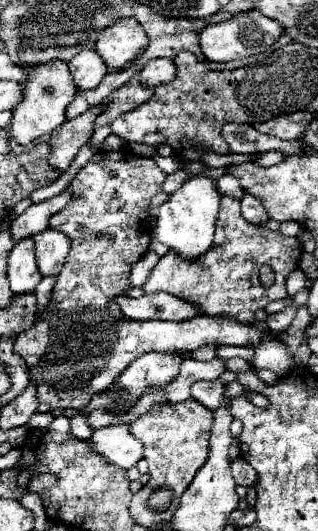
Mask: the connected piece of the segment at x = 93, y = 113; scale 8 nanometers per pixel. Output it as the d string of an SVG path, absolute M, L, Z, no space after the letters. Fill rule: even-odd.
M102 105L90 107L88 113L82 113L76 119L68 119L64 121L64 125L60 125L60 129L56 129L56 133L50 133L50 145L52 145L52 155L48 157L48 161L52 163L52 167L66 171L72 163L72 159L76 157L76 153L80 151L82 145L88 143L88 139L92 137L94 131L94 119L102 113Z

